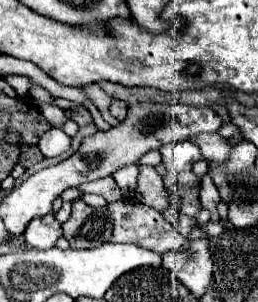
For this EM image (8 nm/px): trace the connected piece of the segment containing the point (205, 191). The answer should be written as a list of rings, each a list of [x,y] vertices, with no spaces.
[[[205,174],[202,178],[202,189],[200,192],[199,201],[201,205],[207,205],[207,208],[211,212],[211,221],[218,222],[220,217],[216,211],[216,202],[220,201],[220,195],[212,182],[211,177],[208,174]]]

